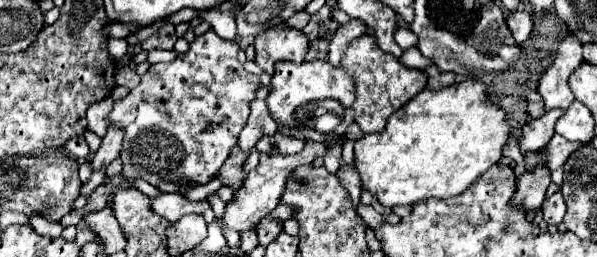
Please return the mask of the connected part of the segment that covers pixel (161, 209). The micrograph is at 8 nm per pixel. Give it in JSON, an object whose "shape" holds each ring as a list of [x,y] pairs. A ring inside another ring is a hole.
{"shape":[[[159,194],[155,198],[149,198],[149,204],[153,206],[153,212],[157,212],[159,216],[163,216],[165,220],[169,220],[171,224],[177,222],[181,216],[185,214],[203,214],[207,224],[213,222],[213,210],[209,206],[209,202],[191,202],[179,194]]]}

